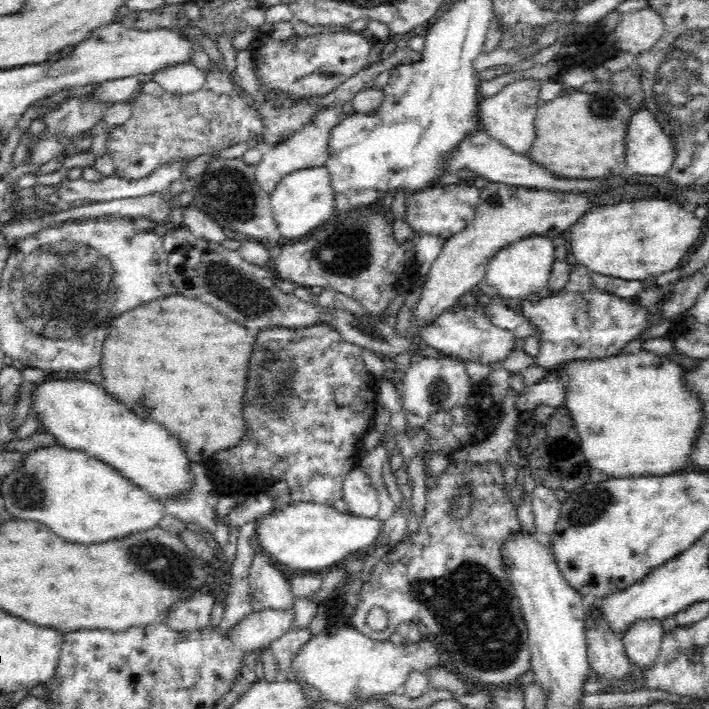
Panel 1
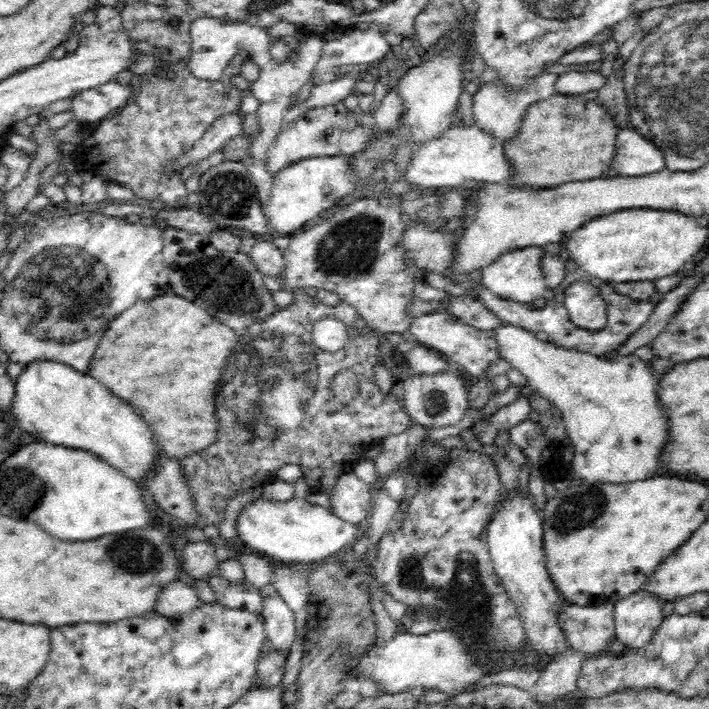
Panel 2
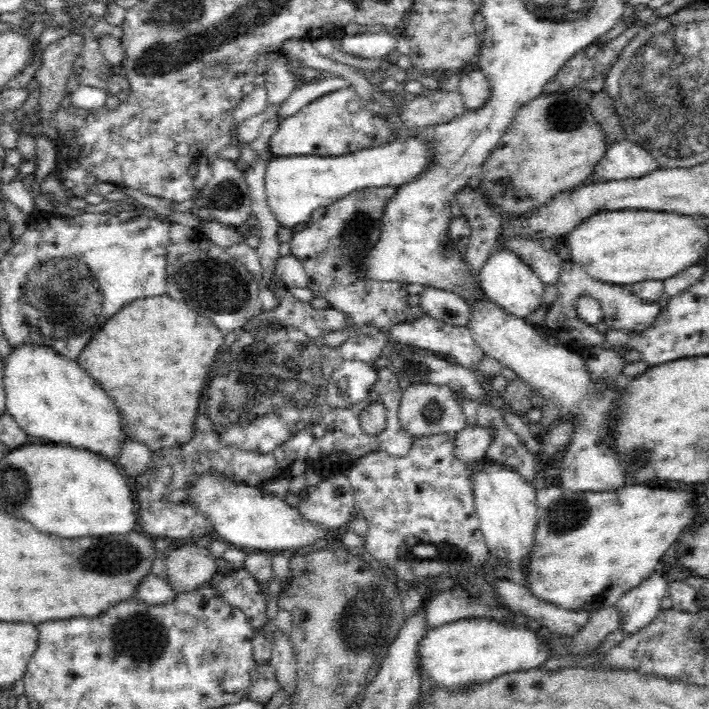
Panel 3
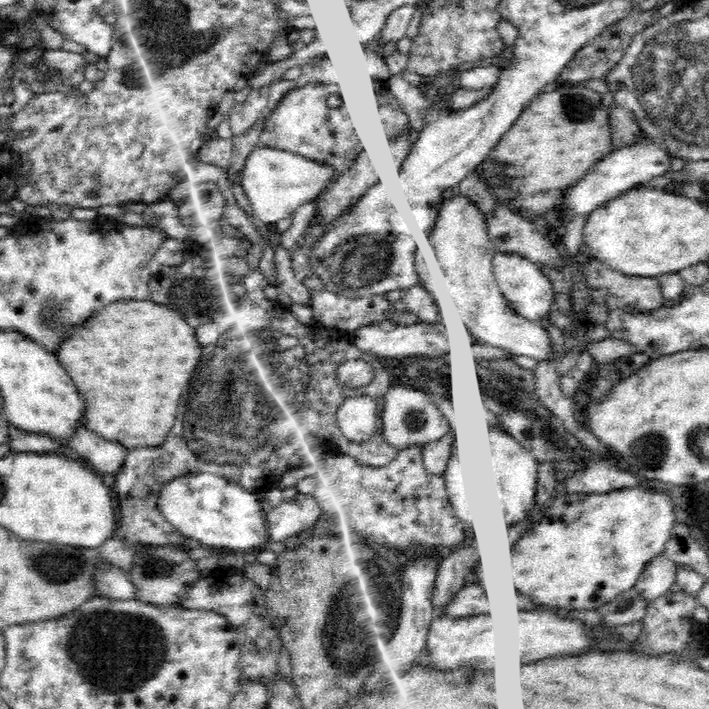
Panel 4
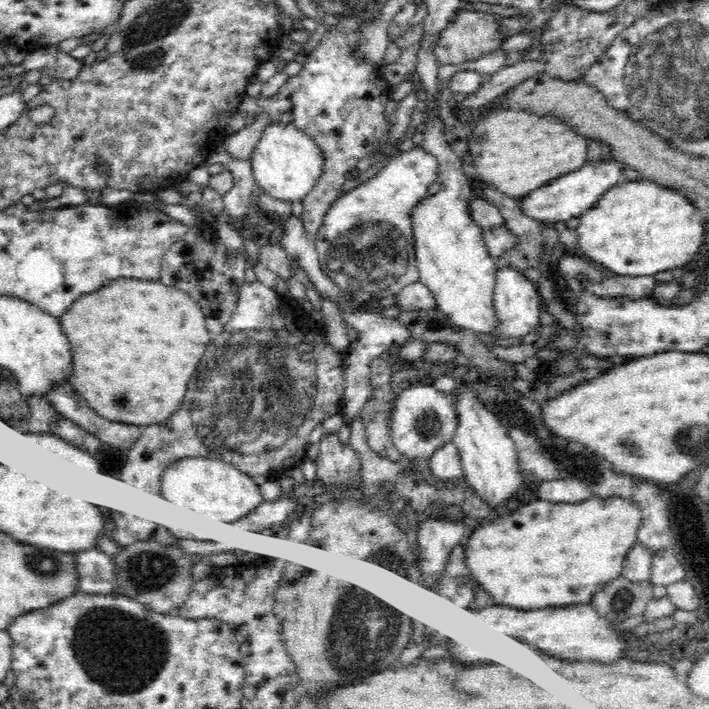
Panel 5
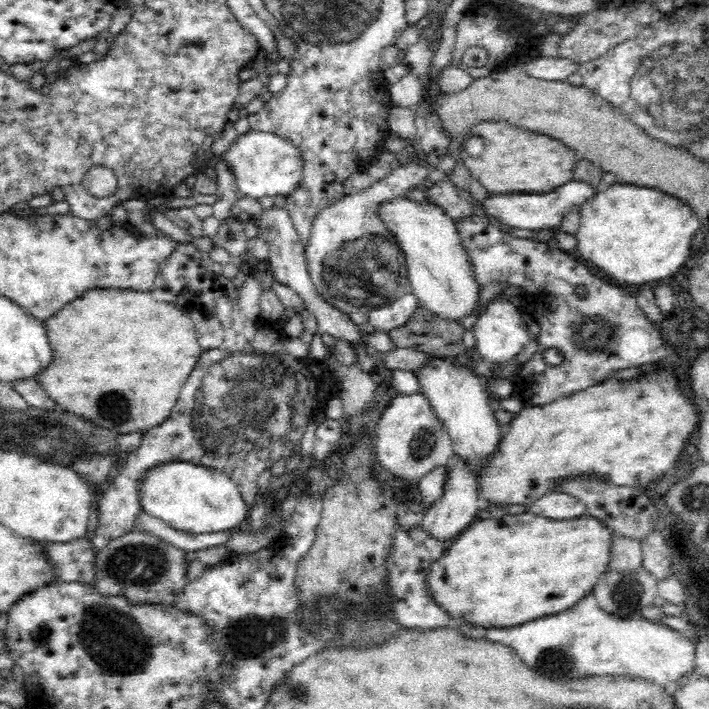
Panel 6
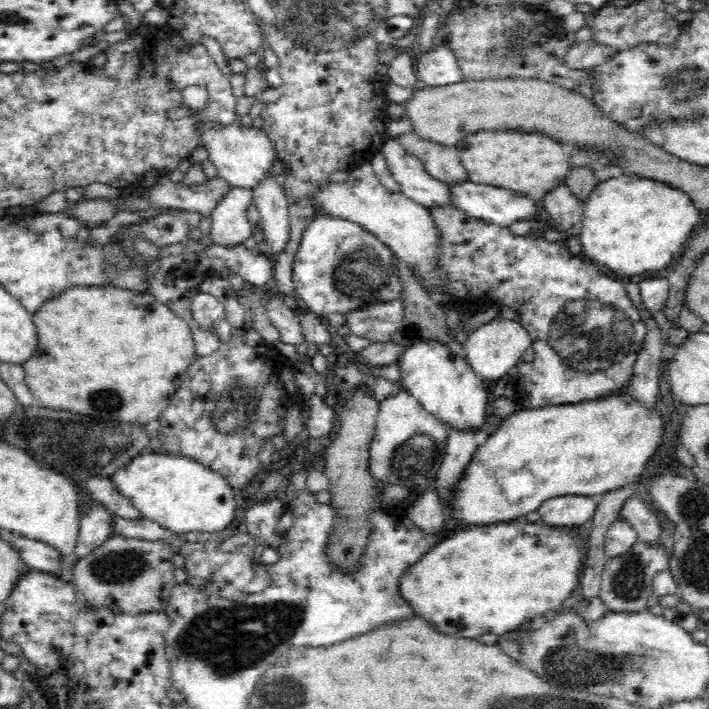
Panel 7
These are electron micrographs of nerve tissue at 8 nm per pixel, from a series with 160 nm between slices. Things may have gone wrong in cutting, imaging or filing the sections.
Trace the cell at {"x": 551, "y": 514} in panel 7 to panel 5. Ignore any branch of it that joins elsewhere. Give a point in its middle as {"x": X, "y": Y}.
{"x": 568, "y": 490}

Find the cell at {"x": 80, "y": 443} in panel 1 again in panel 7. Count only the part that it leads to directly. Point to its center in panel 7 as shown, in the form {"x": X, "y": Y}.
{"x": 3, "y": 329}

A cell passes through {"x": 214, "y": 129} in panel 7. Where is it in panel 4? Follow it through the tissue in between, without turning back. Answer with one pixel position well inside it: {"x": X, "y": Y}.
{"x": 275, "y": 182}

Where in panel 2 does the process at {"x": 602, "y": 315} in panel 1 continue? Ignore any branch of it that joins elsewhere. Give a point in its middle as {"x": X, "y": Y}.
{"x": 625, "y": 316}

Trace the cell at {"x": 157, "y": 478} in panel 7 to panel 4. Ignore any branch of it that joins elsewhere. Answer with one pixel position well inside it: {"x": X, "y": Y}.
{"x": 204, "y": 507}

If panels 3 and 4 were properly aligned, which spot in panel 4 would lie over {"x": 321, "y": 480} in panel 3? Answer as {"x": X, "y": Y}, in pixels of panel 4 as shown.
{"x": 310, "y": 487}

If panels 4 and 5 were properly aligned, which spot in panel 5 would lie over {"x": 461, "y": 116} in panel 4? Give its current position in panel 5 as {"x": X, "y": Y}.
{"x": 453, "y": 120}

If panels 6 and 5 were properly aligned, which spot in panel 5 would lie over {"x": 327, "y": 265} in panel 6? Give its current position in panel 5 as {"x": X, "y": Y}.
{"x": 332, "y": 254}

